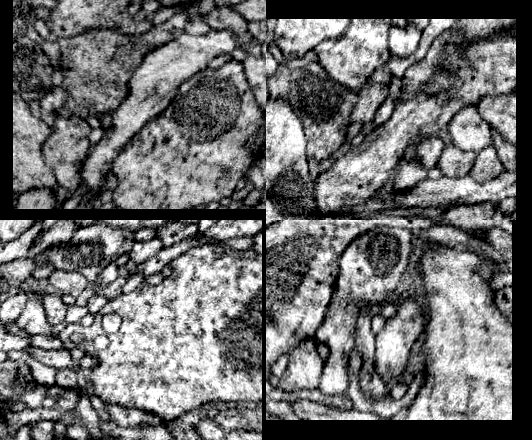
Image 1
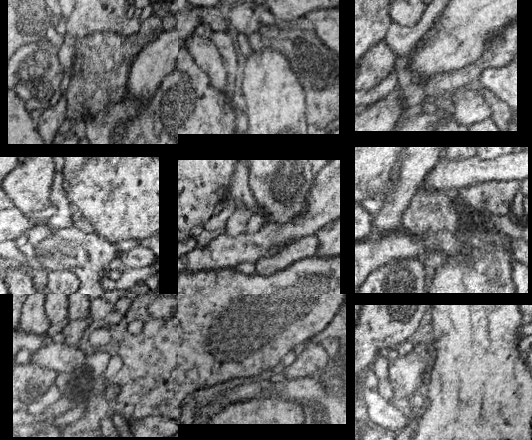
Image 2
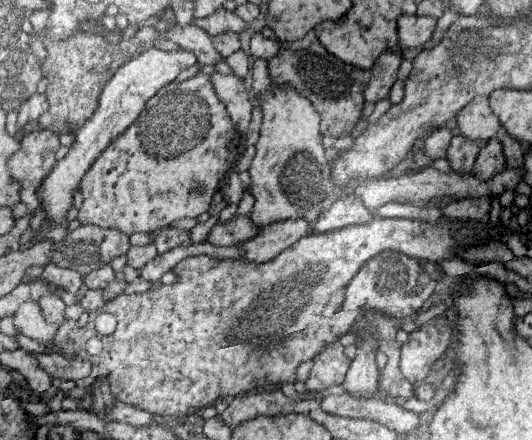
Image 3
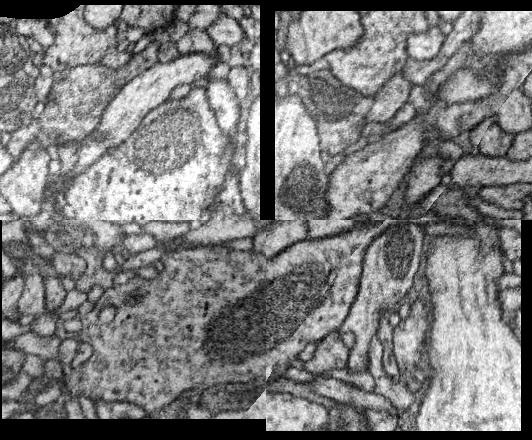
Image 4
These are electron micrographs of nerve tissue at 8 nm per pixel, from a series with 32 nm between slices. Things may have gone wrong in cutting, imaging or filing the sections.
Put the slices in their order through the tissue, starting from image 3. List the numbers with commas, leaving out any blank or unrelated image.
3, 1, 4, 2

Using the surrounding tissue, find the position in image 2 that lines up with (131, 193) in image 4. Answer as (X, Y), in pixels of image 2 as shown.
(139, 182)

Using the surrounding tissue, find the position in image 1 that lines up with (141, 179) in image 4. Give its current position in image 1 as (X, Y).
(185, 146)

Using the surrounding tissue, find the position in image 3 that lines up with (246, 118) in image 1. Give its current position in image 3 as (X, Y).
(216, 129)

